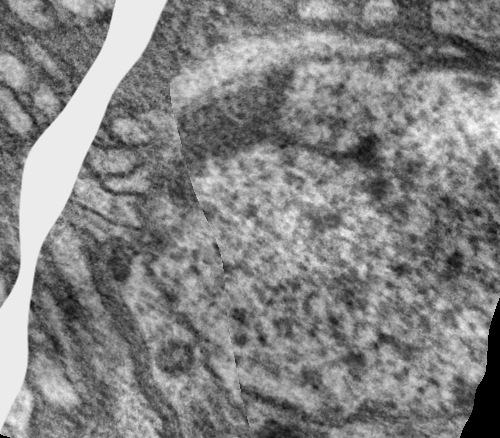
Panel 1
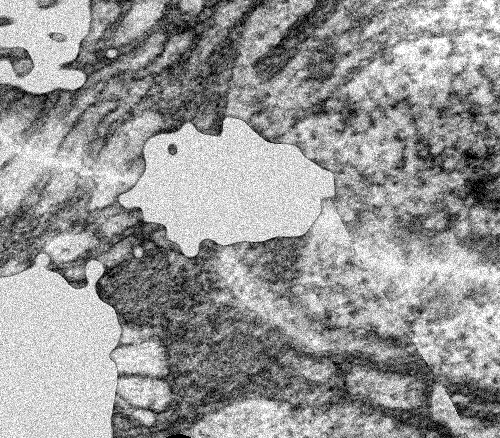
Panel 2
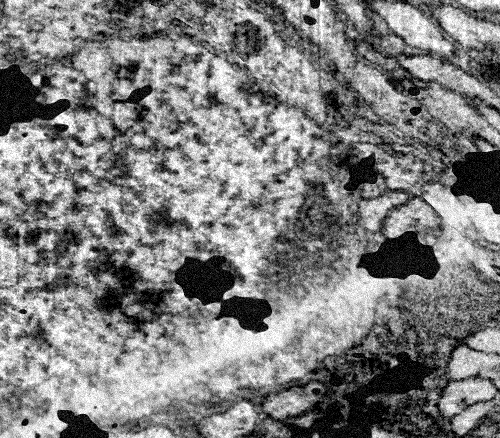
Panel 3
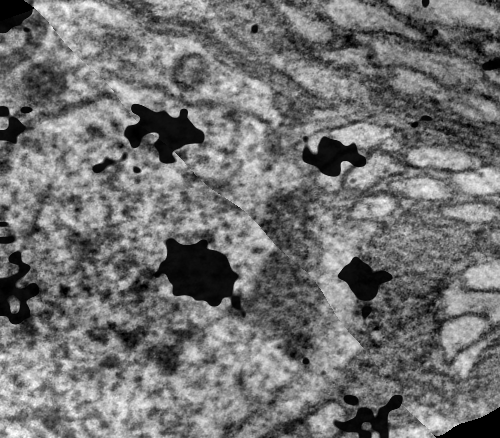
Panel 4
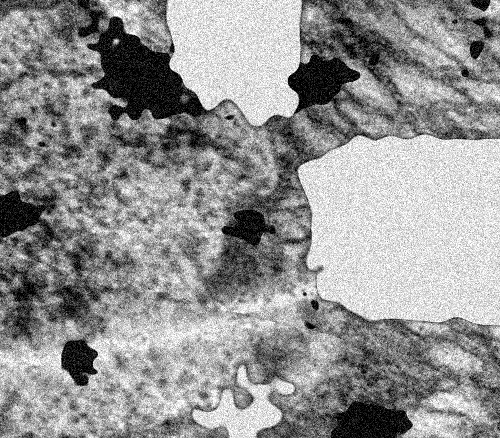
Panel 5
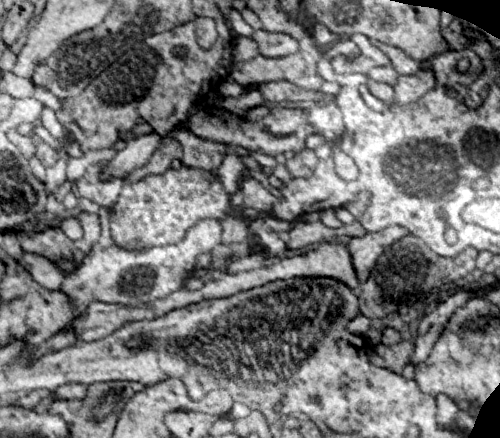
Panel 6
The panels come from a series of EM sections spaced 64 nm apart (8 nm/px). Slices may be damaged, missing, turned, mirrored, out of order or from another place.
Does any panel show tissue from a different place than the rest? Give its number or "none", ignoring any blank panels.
6

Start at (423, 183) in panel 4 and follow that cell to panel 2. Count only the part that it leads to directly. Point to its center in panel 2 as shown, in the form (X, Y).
(121, 222)

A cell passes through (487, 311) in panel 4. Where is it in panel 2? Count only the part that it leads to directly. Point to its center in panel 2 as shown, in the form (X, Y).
(150, 360)

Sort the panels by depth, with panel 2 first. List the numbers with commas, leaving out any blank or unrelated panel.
2, 5, 3, 1, 4

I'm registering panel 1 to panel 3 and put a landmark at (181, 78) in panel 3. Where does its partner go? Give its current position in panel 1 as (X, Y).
(258, 348)

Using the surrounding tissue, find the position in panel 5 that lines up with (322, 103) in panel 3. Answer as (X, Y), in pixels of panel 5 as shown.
(276, 165)

